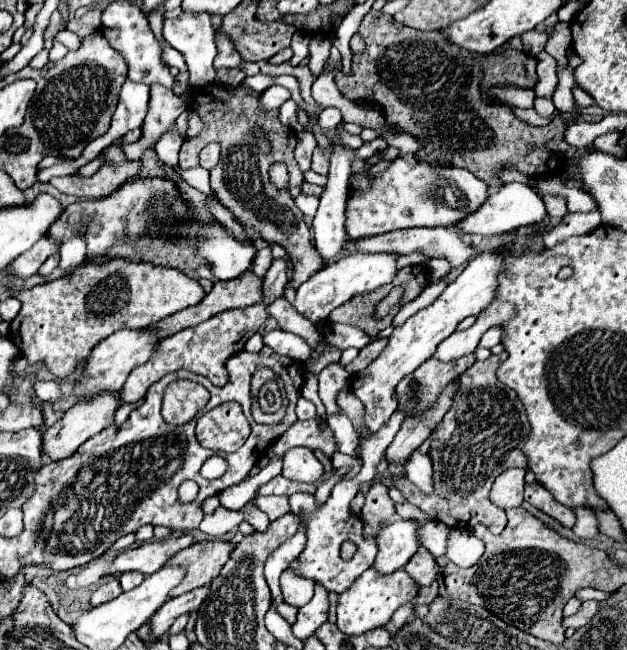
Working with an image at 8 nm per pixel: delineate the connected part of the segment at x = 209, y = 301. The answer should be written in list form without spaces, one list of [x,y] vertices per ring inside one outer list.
[[[244,272],[242,276],[226,282],[216,282],[212,290],[204,296],[204,300],[188,310],[180,310],[178,314],[172,314],[170,318],[152,324],[162,338],[172,336],[178,330],[198,326],[204,320],[212,318],[214,314],[230,308],[246,308],[252,304],[258,304],[262,300],[262,278],[254,272]]]

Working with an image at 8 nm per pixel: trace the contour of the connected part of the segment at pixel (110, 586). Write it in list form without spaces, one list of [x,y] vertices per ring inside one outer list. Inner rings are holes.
[[[114,578],[114,580],[110,580],[110,582],[106,582],[106,584],[102,584],[94,594],[92,594],[92,598],[90,598],[90,604],[92,606],[100,606],[100,604],[104,604],[104,602],[110,602],[112,598],[116,598],[116,596],[120,596],[122,594],[122,588],[120,588],[120,582]]]

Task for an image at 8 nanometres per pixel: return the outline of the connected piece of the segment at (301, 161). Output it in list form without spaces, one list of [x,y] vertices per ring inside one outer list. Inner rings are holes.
[[[298,132],[298,146],[296,146],[296,152],[294,152],[294,158],[300,166],[302,172],[310,170],[310,164],[312,164],[312,154],[314,154],[314,148],[316,148],[316,138],[312,132]]]

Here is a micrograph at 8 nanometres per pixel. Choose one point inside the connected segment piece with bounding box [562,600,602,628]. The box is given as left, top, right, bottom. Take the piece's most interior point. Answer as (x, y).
(589, 609)

